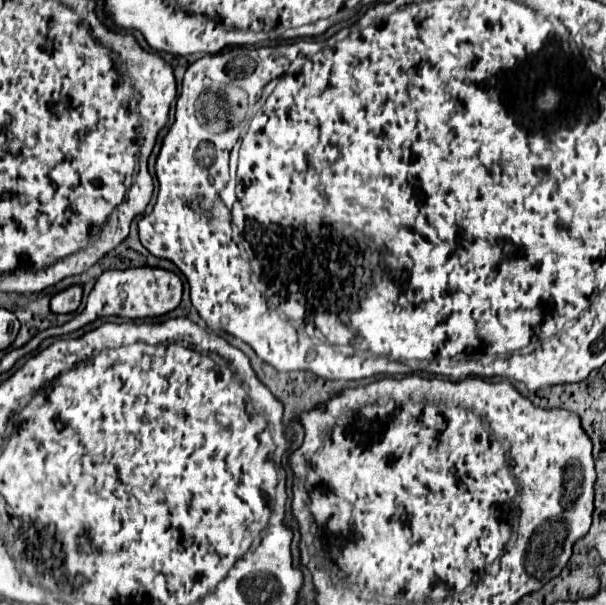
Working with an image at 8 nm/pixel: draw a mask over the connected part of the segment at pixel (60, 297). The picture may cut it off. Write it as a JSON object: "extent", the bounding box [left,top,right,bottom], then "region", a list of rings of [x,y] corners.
{"extent":[52,284,82,314],"region":[[[72,284],[66,290],[54,294],[52,298],[52,312],[66,314],[66,312],[76,312],[82,300],[82,284]]]}

